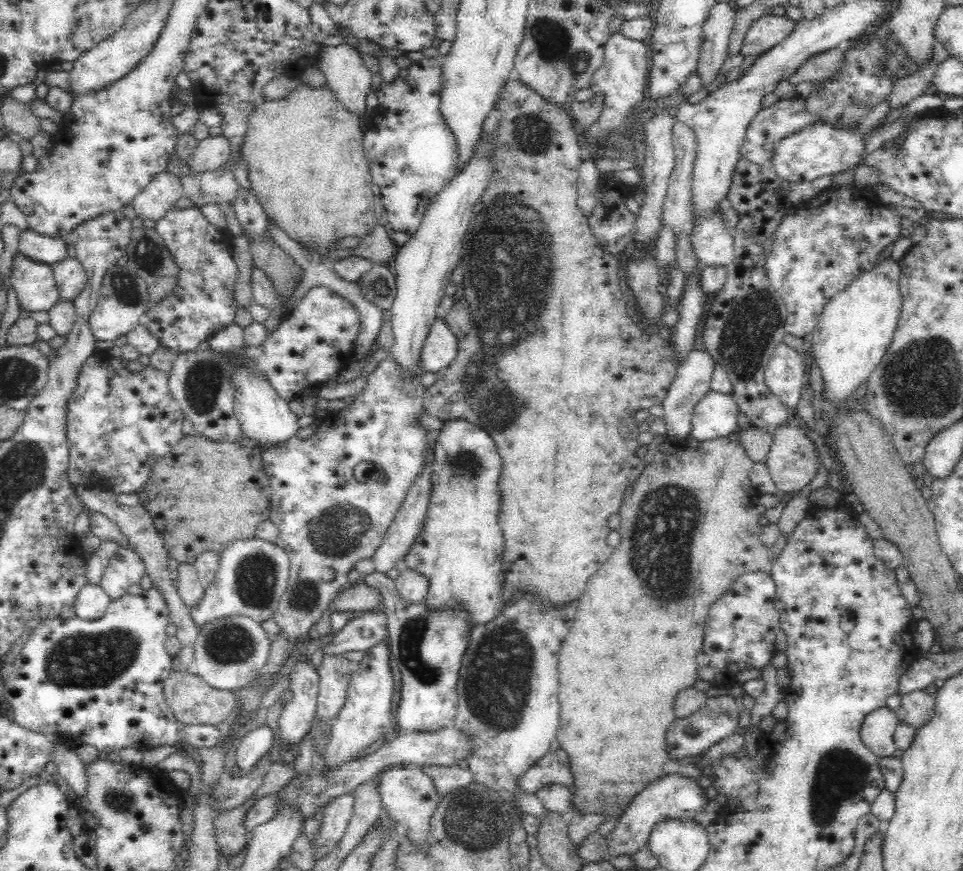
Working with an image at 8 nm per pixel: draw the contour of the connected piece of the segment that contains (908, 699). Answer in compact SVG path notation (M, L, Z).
M924 689L903 695L900 706L894 711L899 721L919 729L932 718L935 712L935 694Z

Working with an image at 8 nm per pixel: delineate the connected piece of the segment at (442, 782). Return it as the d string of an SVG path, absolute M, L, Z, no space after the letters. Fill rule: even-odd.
M422 765L422 771L434 783L440 796L448 794L451 790L466 786L473 782L470 771L458 765Z

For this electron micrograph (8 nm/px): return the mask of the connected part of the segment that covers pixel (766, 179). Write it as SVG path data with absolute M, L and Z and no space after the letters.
M739 155L725 201L727 206L734 209L739 220L733 236L735 259L725 266L725 283L710 299L702 328L704 352L710 354L728 373L738 407L748 416L753 427L767 432L771 437L773 430L785 424L791 413L772 394L765 381L769 357L782 344L782 337L787 332L787 306L767 277L767 254L763 250L763 242L775 234L784 211L792 206L788 199L790 190L790 181L780 177L770 164L748 162L744 155Z

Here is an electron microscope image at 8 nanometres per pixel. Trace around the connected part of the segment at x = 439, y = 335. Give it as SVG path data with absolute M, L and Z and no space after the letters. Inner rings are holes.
M437 318L427 332L423 353L420 354L423 372L437 373L447 367L455 358L458 347L459 341L454 333L443 319Z

